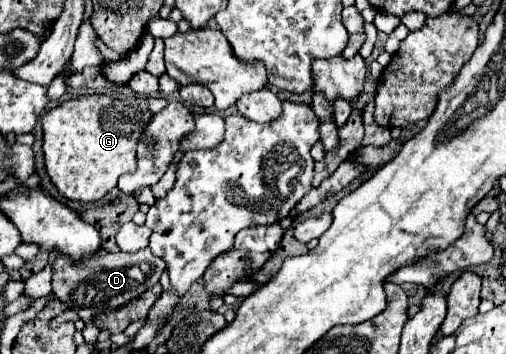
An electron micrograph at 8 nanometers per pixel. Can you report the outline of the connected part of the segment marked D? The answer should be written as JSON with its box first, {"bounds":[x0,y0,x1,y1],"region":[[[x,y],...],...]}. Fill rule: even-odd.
{"bounds":[52,247,166,323],"region":[[[148,247],[134,253],[118,251],[118,253],[96,255],[96,259],[88,259],[88,263],[80,263],[80,267],[76,267],[72,259],[64,259],[62,255],[52,263],[52,271],[56,275],[56,299],[62,301],[68,309],[76,311],[84,323],[88,323],[92,317],[100,313],[106,313],[106,309],[130,303],[140,293],[154,287],[164,269],[166,269],[164,261],[152,255]],[[140,265],[150,265],[150,273],[146,275],[140,269]]]}

